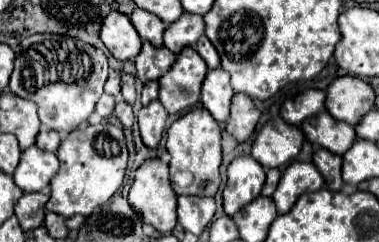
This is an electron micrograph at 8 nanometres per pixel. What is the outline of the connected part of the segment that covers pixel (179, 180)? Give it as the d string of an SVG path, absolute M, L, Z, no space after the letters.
M204 107L188 111L184 117L170 125L166 149L170 153L170 181L176 195L216 195L220 185L218 167L222 161L220 139L222 129Z

